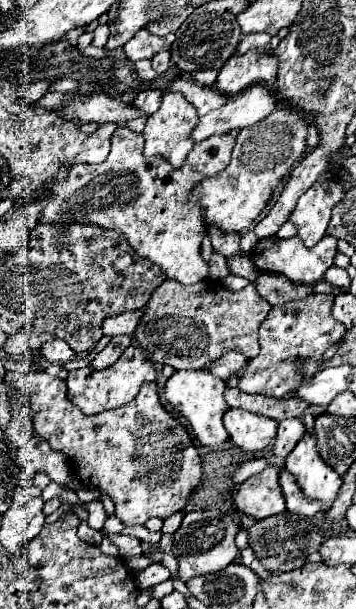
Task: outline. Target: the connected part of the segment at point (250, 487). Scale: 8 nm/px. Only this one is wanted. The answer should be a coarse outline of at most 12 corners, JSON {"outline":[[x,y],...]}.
{"outline":[[267,466],[239,484],[237,512],[255,520],[285,512],[277,478]]}

